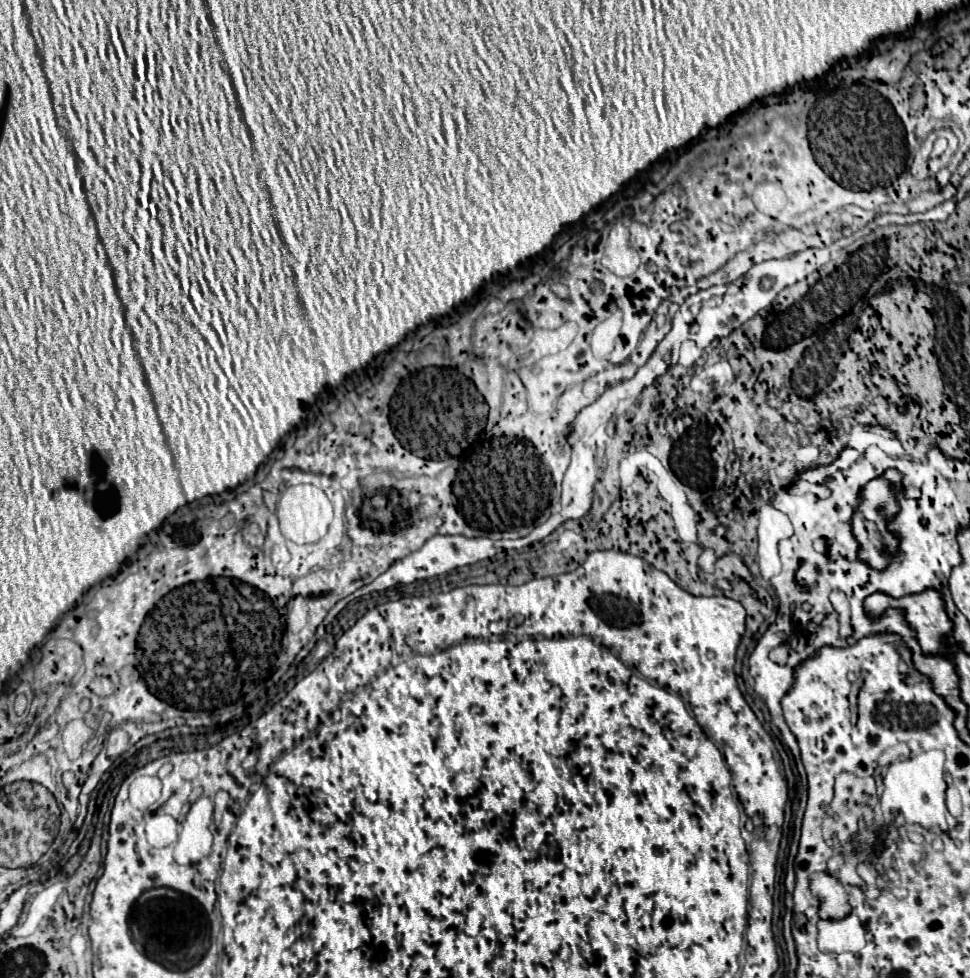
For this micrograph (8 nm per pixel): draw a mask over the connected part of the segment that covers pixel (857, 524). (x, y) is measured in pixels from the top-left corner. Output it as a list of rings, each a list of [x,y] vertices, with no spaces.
[[[886,470],[884,476],[868,482],[868,486],[864,486],[864,490],[862,490],[860,510],[852,518],[852,532],[856,534],[856,540],[860,544],[858,556],[864,558],[864,562],[868,562],[876,570],[882,570],[888,564],[892,550],[896,550],[896,546],[898,546],[898,540],[892,534],[888,534],[888,530],[886,530],[886,520],[898,512],[892,486],[900,486],[900,474],[896,474],[896,470]]]

